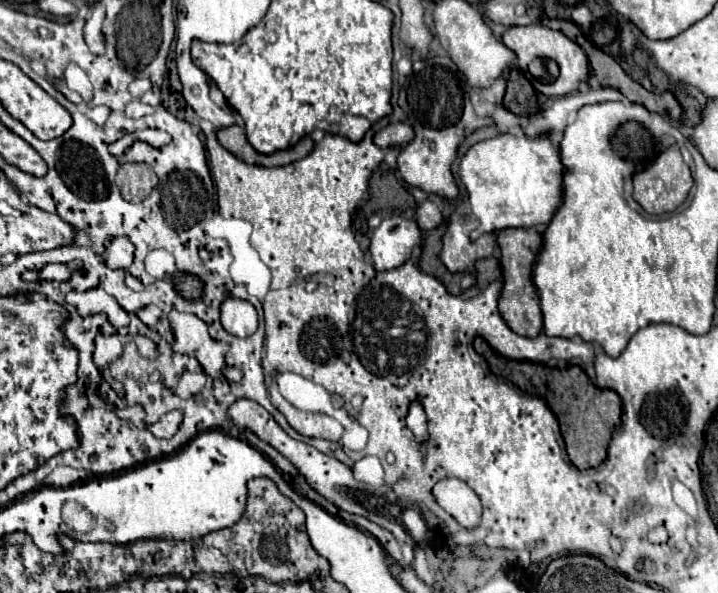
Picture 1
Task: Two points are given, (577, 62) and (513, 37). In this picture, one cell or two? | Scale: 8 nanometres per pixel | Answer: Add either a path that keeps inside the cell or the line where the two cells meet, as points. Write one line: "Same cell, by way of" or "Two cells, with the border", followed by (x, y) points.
Same cell, by way of (570, 54)

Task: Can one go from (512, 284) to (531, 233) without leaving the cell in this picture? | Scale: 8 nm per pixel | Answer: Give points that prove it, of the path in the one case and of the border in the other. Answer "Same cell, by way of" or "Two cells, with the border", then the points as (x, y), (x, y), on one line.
Same cell, by way of (515, 247)

